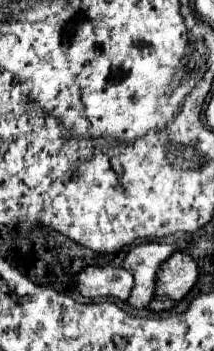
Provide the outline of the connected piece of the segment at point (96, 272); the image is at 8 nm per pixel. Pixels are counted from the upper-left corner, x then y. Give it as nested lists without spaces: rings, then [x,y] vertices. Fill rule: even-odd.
[[[87,267],[75,279],[83,297],[117,297],[127,301],[133,289],[133,275],[123,267]]]

